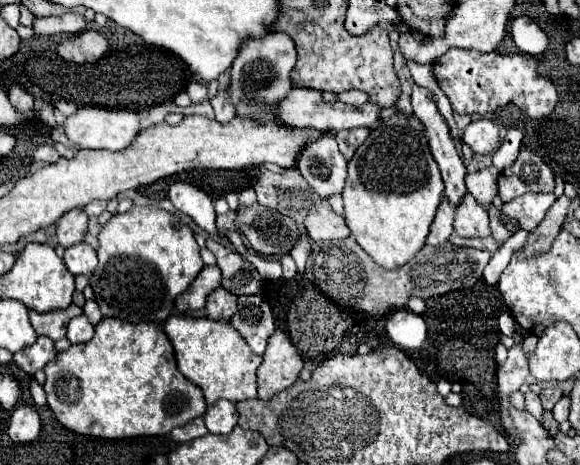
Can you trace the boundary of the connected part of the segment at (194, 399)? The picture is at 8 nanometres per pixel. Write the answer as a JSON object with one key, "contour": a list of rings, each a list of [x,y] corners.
{"contour":[[[103,318],[95,326],[95,334],[87,344],[75,344],[69,350],[59,352],[57,360],[45,366],[45,374],[47,382],[43,388],[47,392],[49,408],[65,428],[85,436],[105,440],[161,436],[203,416],[207,408],[201,388],[177,370],[173,346],[157,324],[133,324],[117,318]]]}

